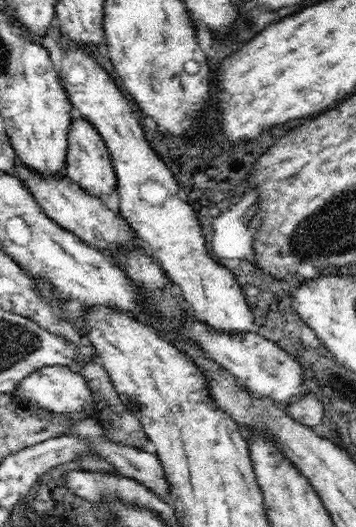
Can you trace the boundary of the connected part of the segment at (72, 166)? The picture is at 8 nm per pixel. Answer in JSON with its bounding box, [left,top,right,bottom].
[65,117,117,194]

